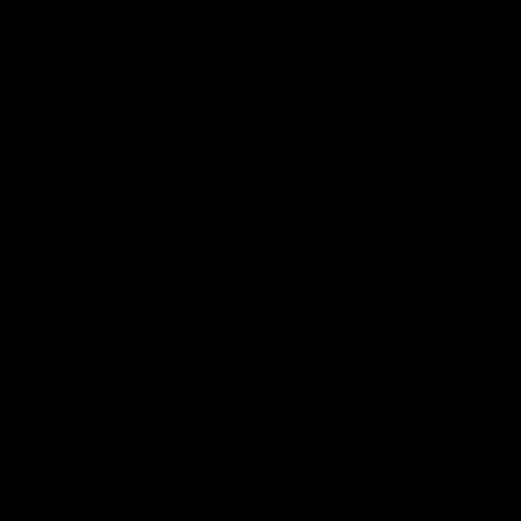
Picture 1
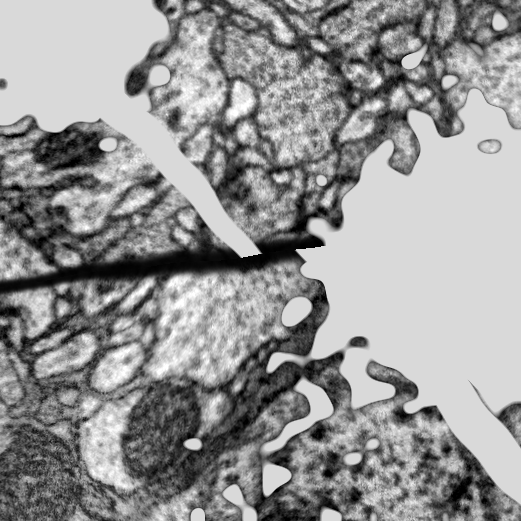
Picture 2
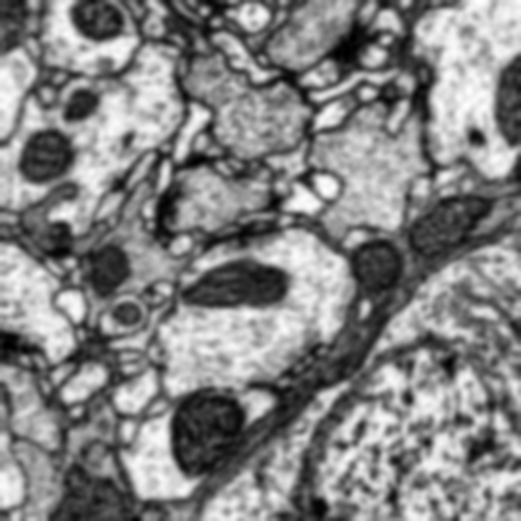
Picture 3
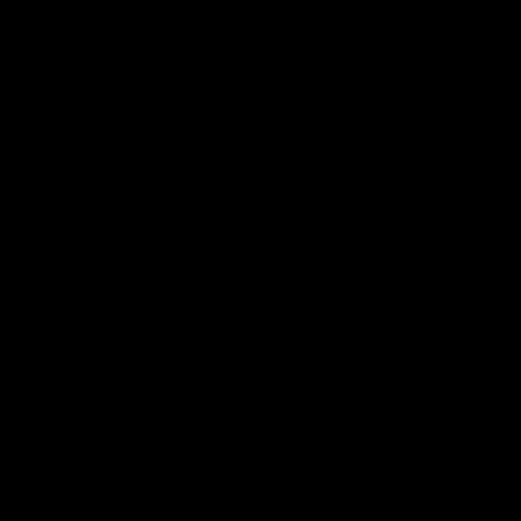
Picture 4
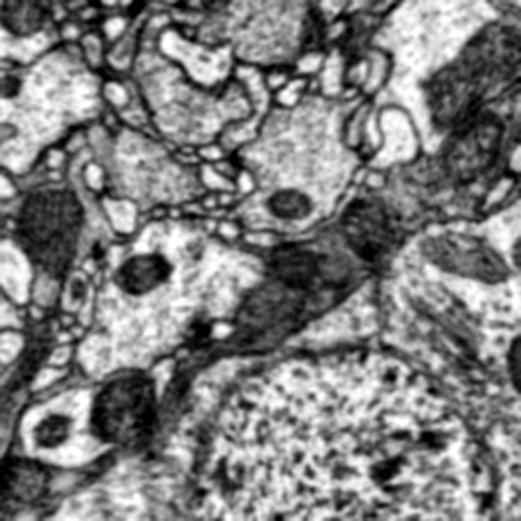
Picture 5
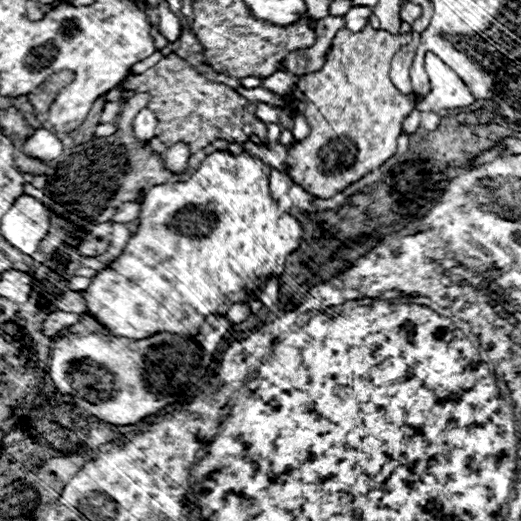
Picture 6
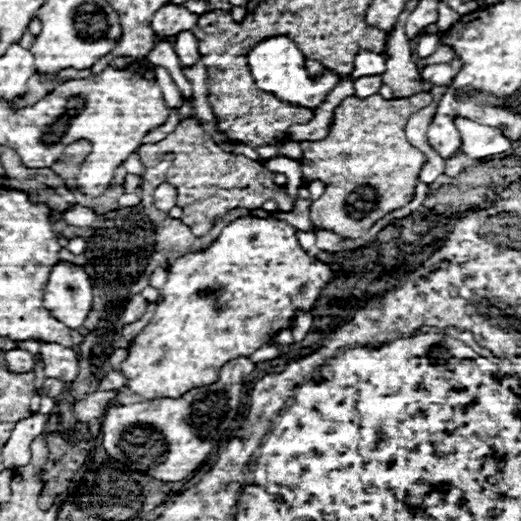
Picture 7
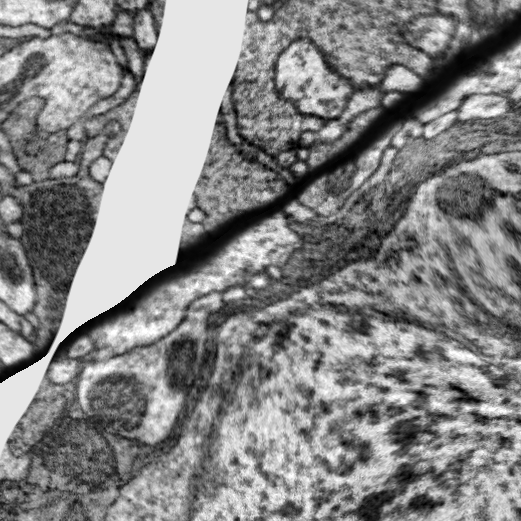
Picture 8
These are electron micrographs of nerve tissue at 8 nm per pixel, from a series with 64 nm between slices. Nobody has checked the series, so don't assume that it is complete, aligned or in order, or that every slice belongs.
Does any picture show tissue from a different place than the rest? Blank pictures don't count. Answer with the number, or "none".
none

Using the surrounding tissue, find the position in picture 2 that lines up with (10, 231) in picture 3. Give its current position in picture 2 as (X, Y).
(14, 204)

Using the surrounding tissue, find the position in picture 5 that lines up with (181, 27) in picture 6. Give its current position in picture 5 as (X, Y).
(126, 89)

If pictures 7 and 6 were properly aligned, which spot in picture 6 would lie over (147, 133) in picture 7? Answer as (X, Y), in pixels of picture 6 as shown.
(130, 62)

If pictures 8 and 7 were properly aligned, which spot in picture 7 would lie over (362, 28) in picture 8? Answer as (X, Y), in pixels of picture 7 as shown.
(333, 21)

